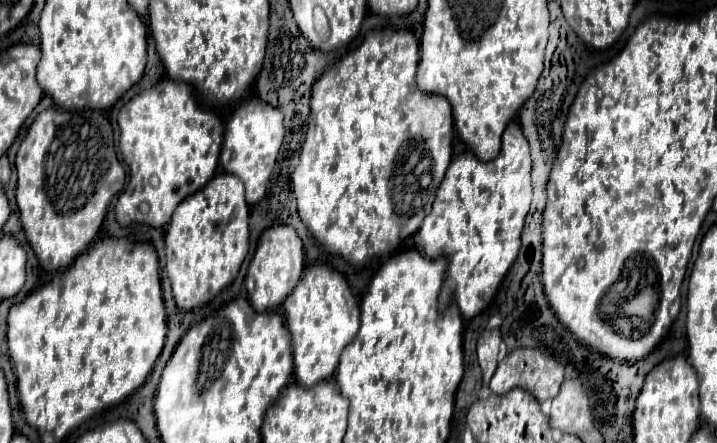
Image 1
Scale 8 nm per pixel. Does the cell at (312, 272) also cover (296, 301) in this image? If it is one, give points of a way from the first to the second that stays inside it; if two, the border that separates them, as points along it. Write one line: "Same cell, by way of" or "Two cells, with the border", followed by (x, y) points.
Same cell, by way of (301, 287)

